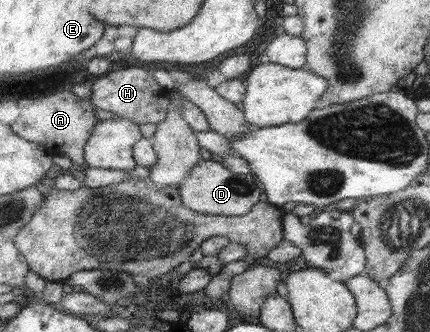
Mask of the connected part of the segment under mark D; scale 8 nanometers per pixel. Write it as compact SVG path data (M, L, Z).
M213 160L203 161L192 169L190 176L180 186L184 205L204 215L241 216L247 214L254 203L258 203L262 187L250 172L239 175L230 173L221 163Z

